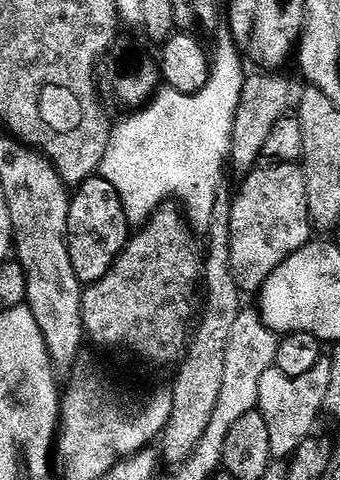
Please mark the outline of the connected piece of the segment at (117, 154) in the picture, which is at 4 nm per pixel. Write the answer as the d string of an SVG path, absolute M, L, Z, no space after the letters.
M225 25L219 26L216 32L216 38L219 39L218 48L212 51L212 62L210 64L210 87L216 89L218 87L218 103L198 103L202 101L192 101L192 97L188 93L176 93L176 89L166 87L159 90L145 105L137 108L122 124L113 128L110 136L110 144L104 153L104 161L100 168L101 178L107 179L112 185L112 189L116 189L116 193L120 193L120 201L124 205L124 213L135 224L142 224L149 219L150 214L155 211L158 206L161 206L165 201L171 200L176 195L180 200L181 206L184 208L184 214L191 227L195 232L205 233L210 230L210 222L212 221L212 208L216 205L216 193L223 190L224 183L222 183L222 174L225 173L226 167L228 171L228 160L230 157L230 146L232 145L232 125L236 117L236 109L240 105L240 93L246 84L246 77L248 74L247 68L242 68L242 59L240 56L240 49L234 43L233 37L230 35L230 30Z

